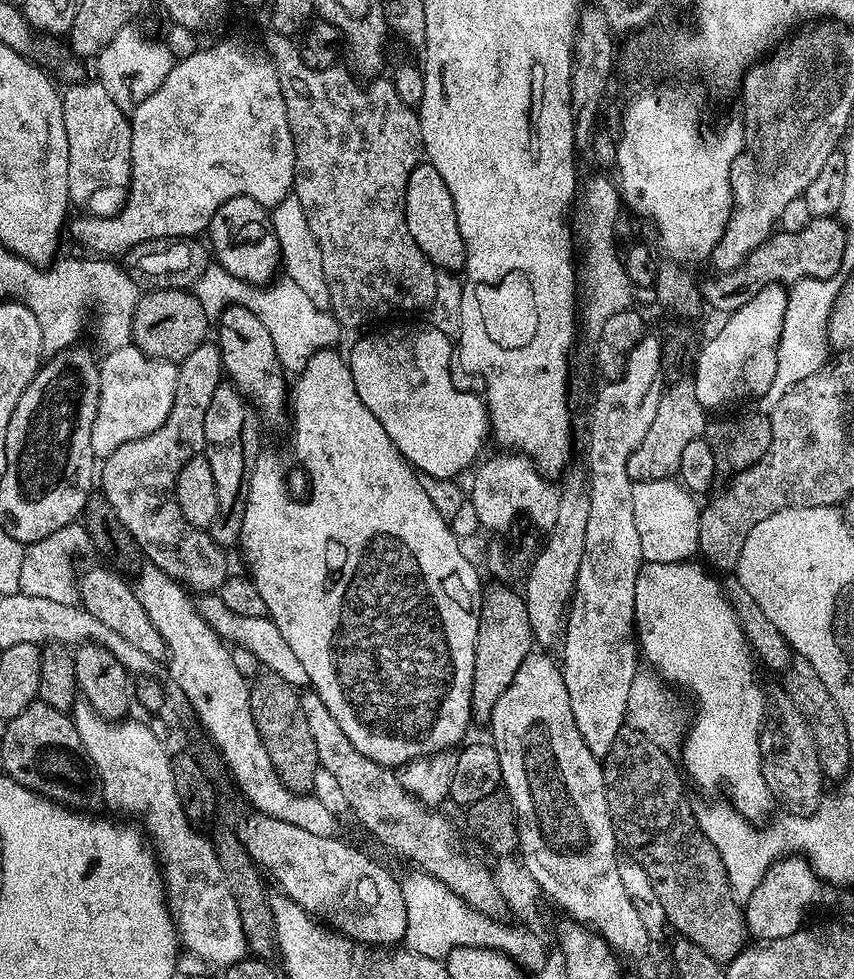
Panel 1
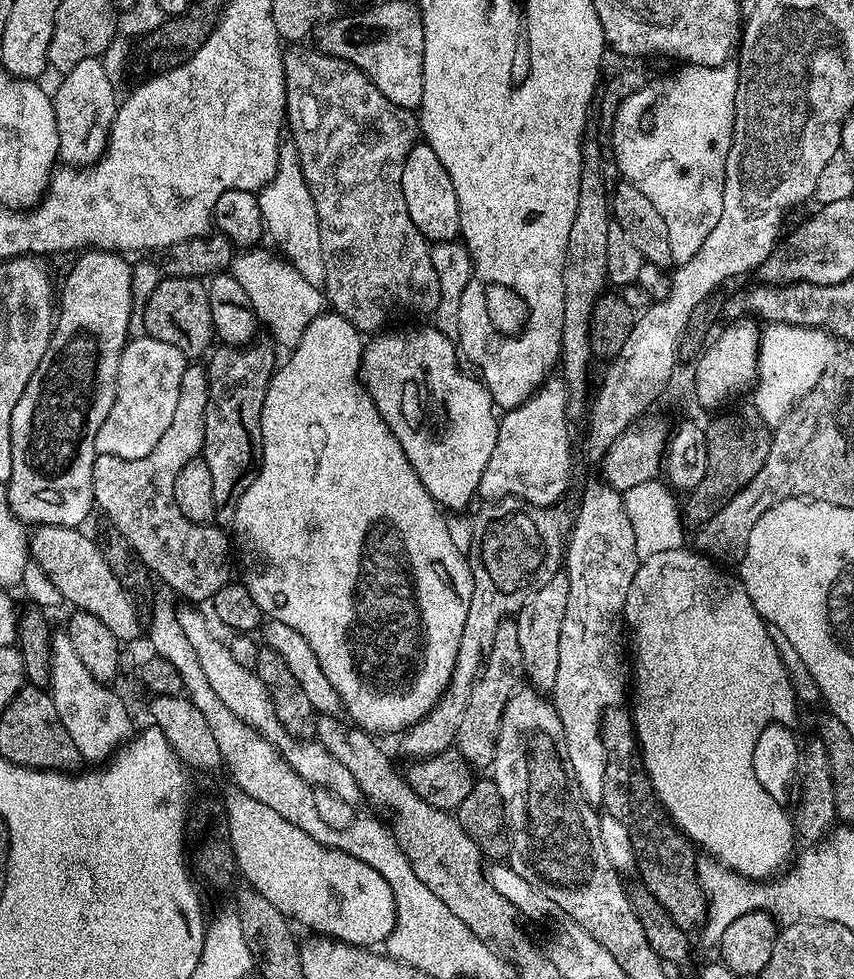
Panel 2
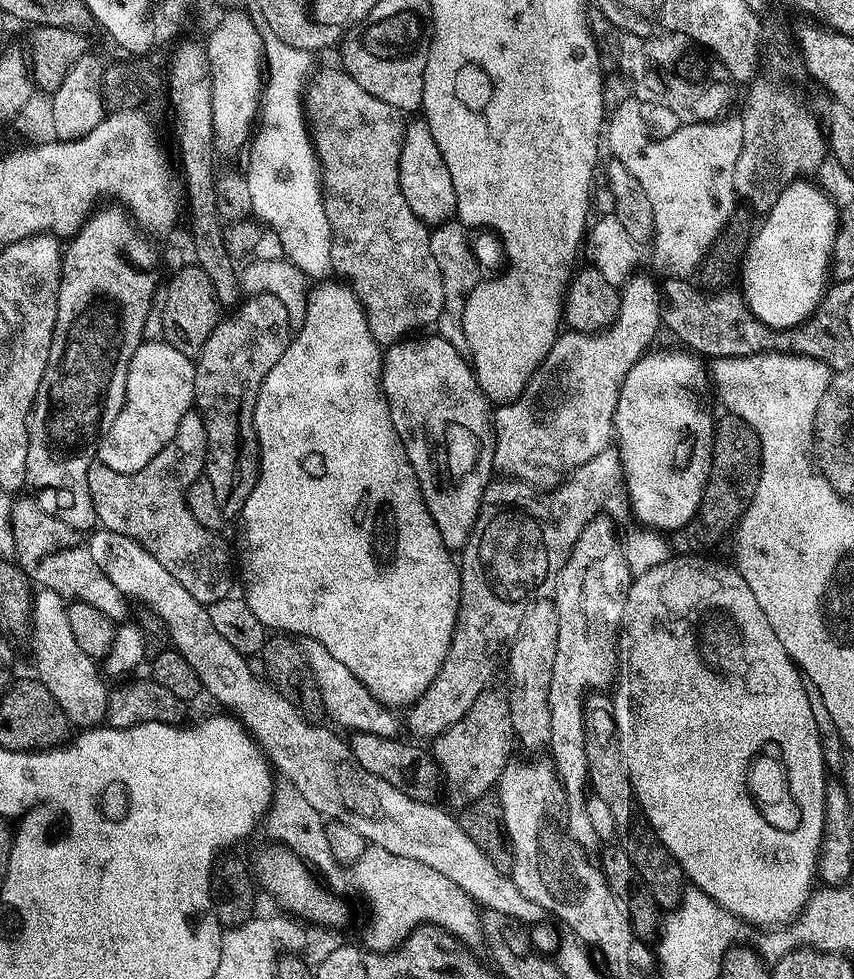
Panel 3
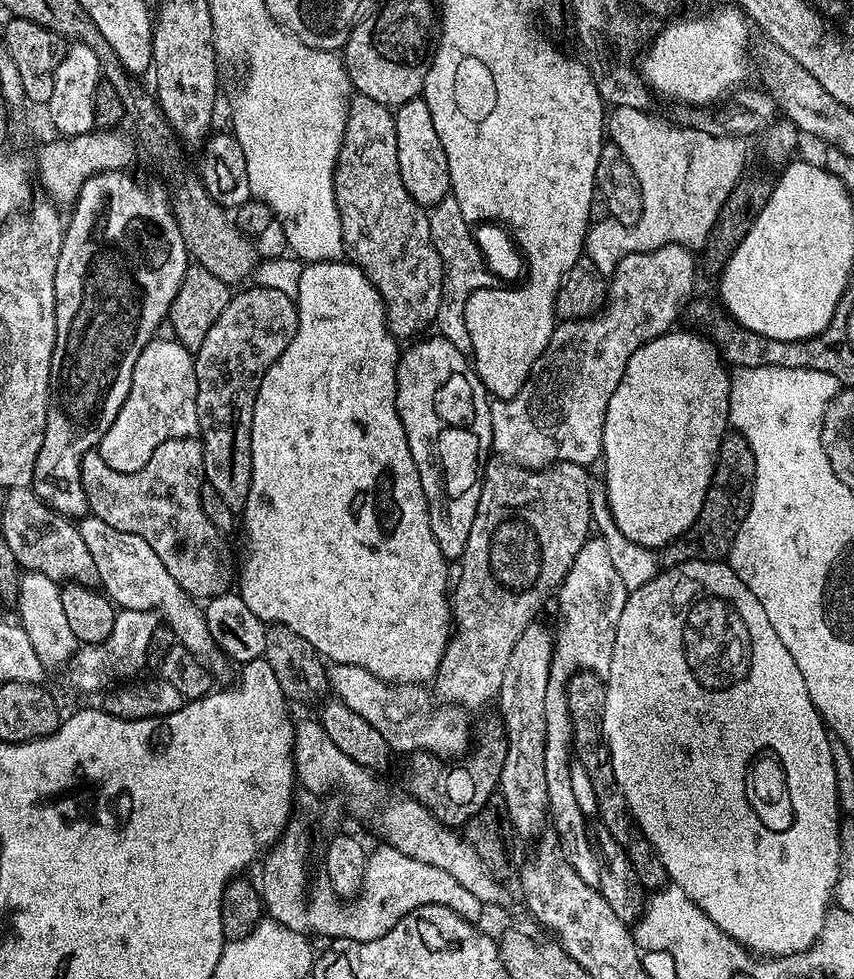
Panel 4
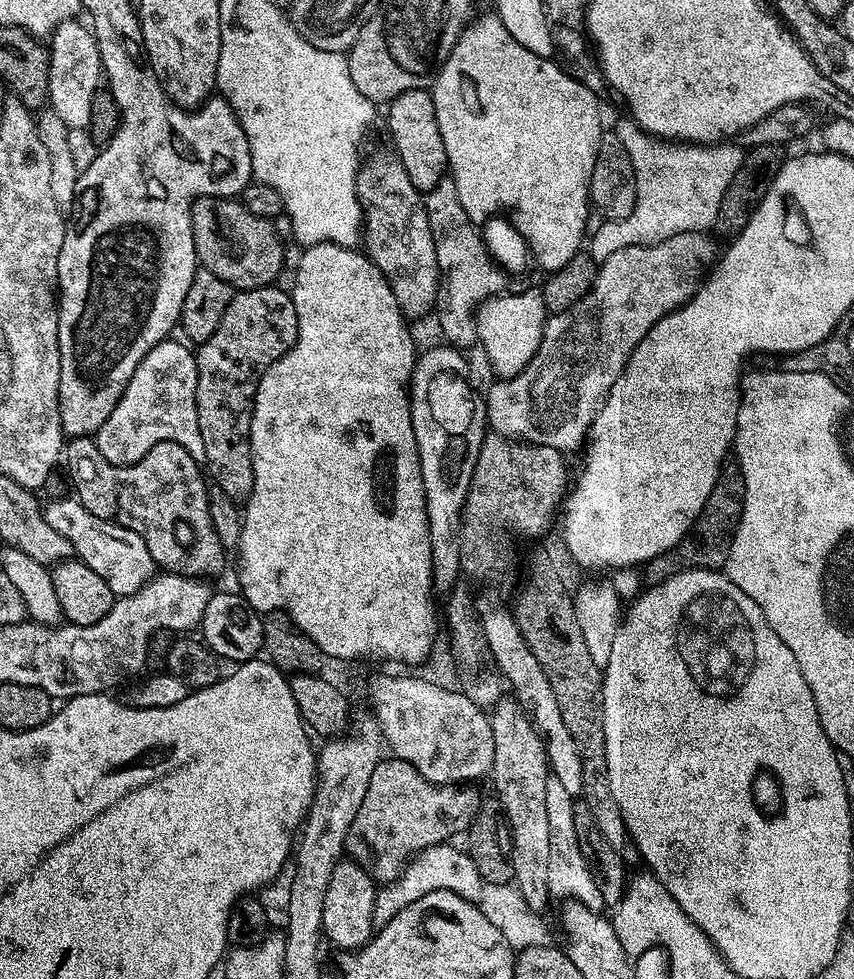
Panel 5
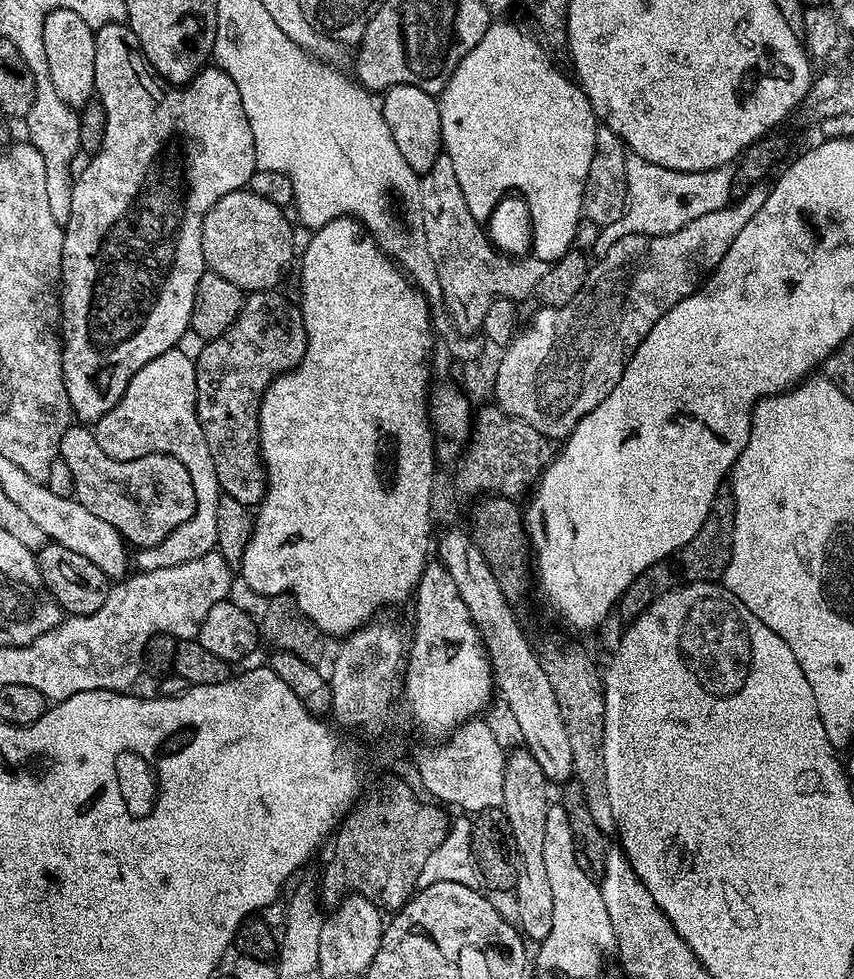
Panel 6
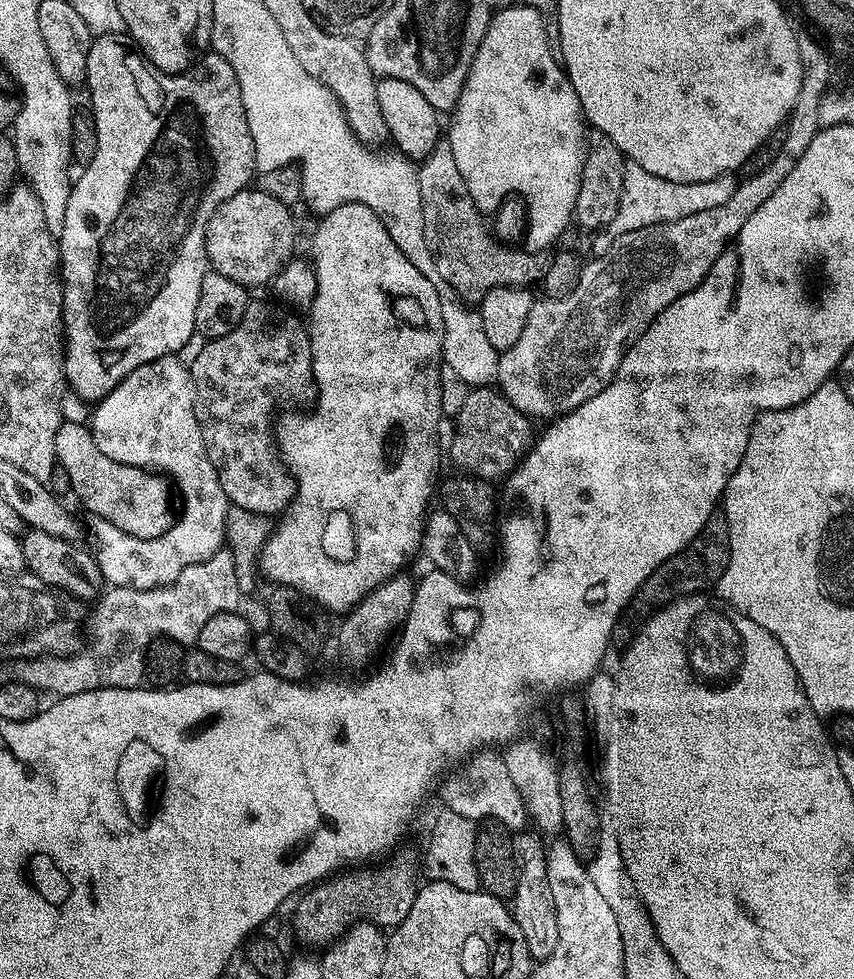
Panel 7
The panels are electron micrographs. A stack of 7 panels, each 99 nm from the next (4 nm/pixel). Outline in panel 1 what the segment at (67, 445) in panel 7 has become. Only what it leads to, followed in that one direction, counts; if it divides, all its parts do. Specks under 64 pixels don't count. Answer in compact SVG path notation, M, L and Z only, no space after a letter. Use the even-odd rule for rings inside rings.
M210 342L200 343L197 348L190 350L190 354L186 354L184 360L179 361L178 367L176 369L176 389L174 390L174 406L170 410L170 414L166 418L166 422L162 426L158 426L154 429L150 435L143 436L140 440L131 440L126 442L122 446L118 446L118 450L114 450L114 454L103 457L102 464L104 464L104 469L99 469L98 472L98 484L100 484L104 489L102 489L102 495L105 500L110 502L110 506L114 510L114 514L118 514L118 518L122 518L122 526L126 526L126 530L130 530L130 534L135 538L136 543L143 546L146 549L147 555L148 552L152 555L151 563L155 567L160 568L168 576L172 576L175 580L180 581L181 584L185 586L193 586L192 584L197 584L198 587L204 588L200 590L216 590L216 588L225 583L230 575L230 569L228 569L228 564L224 561L224 556L226 556L225 549L220 548L218 545L213 542L211 535L205 529L194 526L190 522L186 522L186 518L182 518L182 510L178 506L176 501L176 479L178 474L182 470L182 466L185 462L188 461L192 455L194 455L194 448L188 439L192 435L203 433L204 430L204 419L206 418L206 406L210 406L210 398L214 394L214 390L219 384L222 383L222 365L220 362L220 350L215 343L210 344Z

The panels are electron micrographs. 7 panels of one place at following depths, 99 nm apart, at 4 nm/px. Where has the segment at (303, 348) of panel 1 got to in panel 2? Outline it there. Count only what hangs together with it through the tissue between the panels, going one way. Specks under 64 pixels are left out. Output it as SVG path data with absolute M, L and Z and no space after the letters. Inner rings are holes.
M256 246L251 250L241 251L244 252L241 256L240 253L233 255L230 271L250 297L257 321L263 327L264 324L268 327L273 336L271 339L281 349L284 347L285 350L291 350L306 334L306 326L310 326L310 322L314 322L314 318L325 311L326 296L316 284L306 282L306 278L302 278L302 274L294 270L289 260L285 260L275 251L263 252L262 249L263 247Z

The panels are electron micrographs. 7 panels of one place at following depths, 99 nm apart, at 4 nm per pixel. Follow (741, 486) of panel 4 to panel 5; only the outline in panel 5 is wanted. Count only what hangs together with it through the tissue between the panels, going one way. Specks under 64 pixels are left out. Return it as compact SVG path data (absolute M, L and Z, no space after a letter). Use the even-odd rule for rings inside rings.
M736 456L733 464L729 463L721 471L706 506L700 512L699 518L688 531L687 536L682 537L670 551L655 556L653 560L643 565L642 580L645 585L658 584L674 574L691 568L720 570L729 563L732 543L738 535L740 526L740 510L747 501L748 475L744 472L745 461L745 456Z

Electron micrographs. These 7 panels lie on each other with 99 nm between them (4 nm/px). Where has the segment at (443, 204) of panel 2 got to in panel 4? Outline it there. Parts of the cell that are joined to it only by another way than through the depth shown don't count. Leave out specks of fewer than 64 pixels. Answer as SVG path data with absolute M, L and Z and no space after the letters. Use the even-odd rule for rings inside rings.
M417 98L399 105L394 115L394 130L398 134L398 170L402 174L402 186L406 186L410 198L414 198L416 204L431 206L442 202L442 198L449 196L452 191L450 162L446 162L446 150L442 150L442 141L434 131L434 117L430 115L430 106L426 106L423 98Z

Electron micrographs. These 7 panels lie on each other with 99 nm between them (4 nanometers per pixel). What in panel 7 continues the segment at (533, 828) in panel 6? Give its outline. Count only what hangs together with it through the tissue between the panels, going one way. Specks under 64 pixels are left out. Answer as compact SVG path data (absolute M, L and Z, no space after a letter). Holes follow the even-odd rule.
M516 834L512 837L512 849L516 851L516 892L512 895L510 907L512 910L512 917L518 922L518 930L522 930L522 938L526 938L526 950L531 954L533 961L539 962L550 958L550 954L554 954L554 946L558 946L558 914L554 906L554 894L550 894L550 882L546 878L546 848L545 845L540 845L538 841L532 836L520 836L524 834Z

